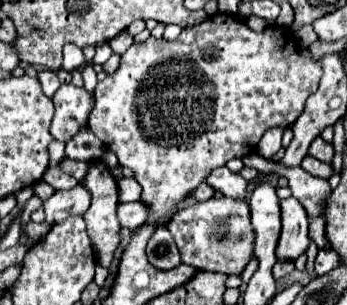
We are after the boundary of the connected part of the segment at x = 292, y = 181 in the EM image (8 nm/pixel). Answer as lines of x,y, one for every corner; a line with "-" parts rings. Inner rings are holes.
273,162
273,172
279,176
285,176
289,180
289,188
293,196
305,206
307,216
319,218
325,212
327,196
331,194
331,186
325,178
317,178
307,174
301,166
295,168
281,168

